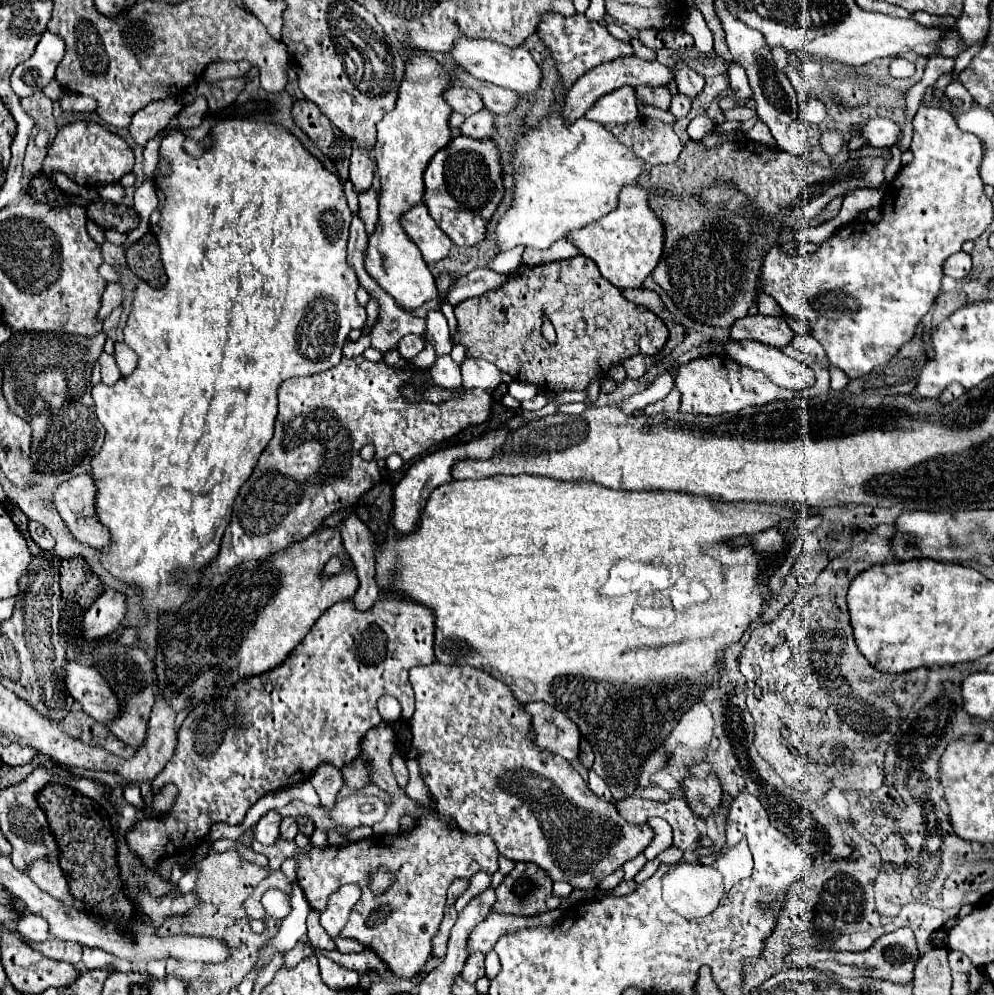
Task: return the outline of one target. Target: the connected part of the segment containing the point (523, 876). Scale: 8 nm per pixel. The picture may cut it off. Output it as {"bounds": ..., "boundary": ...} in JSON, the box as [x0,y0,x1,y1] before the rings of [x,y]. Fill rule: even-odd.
{"bounds":[492,861,560,915],"boundary":[[[520,861],[496,887],[496,903],[492,911],[536,915],[556,907],[560,907],[560,897],[552,893],[550,875],[534,863]]]}

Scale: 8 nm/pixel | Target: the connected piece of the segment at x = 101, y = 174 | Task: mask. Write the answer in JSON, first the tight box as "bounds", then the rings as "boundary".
{"bounds":[42,119,134,187],"boundary":[[[76,119],[58,131],[54,143],[48,149],[42,171],[50,177],[54,173],[64,173],[78,185],[96,187],[104,183],[118,183],[122,175],[132,171],[132,167],[134,167],[134,153],[132,147],[122,137],[110,133],[96,121]]]}

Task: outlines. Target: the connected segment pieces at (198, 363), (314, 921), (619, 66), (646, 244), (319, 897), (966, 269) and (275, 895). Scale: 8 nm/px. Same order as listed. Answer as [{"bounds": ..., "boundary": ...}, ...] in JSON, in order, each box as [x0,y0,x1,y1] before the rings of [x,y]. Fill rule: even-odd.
[{"bounds":[90,117,366,617],"boundary":[[[228,117],[216,122],[212,137],[216,139],[214,147],[206,151],[200,159],[194,159],[182,151],[184,137],[180,135],[180,131],[172,131],[161,142],[159,157],[168,160],[169,165],[172,165],[172,173],[162,181],[156,181],[156,193],[160,197],[156,237],[168,281],[162,289],[152,289],[141,281],[136,289],[132,313],[124,327],[124,343],[130,345],[140,357],[136,371],[130,377],[122,377],[120,381],[116,381],[112,387],[104,383],[92,387],[96,417],[106,429],[104,445],[90,461],[90,475],[96,485],[96,519],[110,531],[110,543],[102,549],[100,563],[110,575],[138,587],[138,591],[142,593],[142,609],[148,617],[178,611],[182,603],[186,603],[198,589],[200,571],[216,559],[238,489],[250,477],[260,453],[272,439],[274,419],[278,413],[278,387],[286,379],[306,377],[336,367],[340,363],[342,345],[348,339],[348,333],[352,329],[362,329],[366,323],[366,311],[354,295],[358,289],[358,279],[354,269],[346,261],[352,212],[348,209],[340,179],[334,173],[326,171],[322,163],[312,157],[292,133],[272,123],[258,123],[245,117]],[[180,569],[186,573],[184,579],[178,579],[174,575]]]},{"bounds":[307,911,336,950],"boundary":[[[311,911],[307,918],[307,936],[316,950],[333,950],[336,948],[333,939],[320,924],[318,912]]]},{"bounds":[562,57,674,123],"boundary":[[[624,57],[624,59],[616,59],[616,61],[610,61],[610,63],[604,63],[604,65],[598,65],[596,69],[590,69],[588,73],[584,73],[572,87],[570,91],[566,93],[566,99],[564,99],[564,109],[562,109],[562,119],[566,123],[572,123],[576,121],[578,117],[584,117],[584,113],[592,107],[592,103],[614,91],[614,89],[620,89],[624,85],[630,85],[630,87],[638,87],[638,85],[668,85],[670,81],[674,81],[672,77],[672,71],[666,69],[666,65],[658,63],[658,61],[642,61],[638,57]]]},{"bounds":[570,185,662,289],"boundary":[[[634,185],[622,189],[618,209],[612,211],[608,217],[596,221],[596,225],[588,225],[572,235],[570,241],[578,245],[578,249],[598,265],[600,273],[618,289],[642,287],[644,279],[652,273],[658,265],[662,255],[662,225],[656,213],[648,209],[648,189],[642,185]]]},{"bounds":[252,817,498,979],"boundary":[[[424,817],[420,821],[420,825],[416,825],[416,829],[408,835],[372,835],[372,837],[366,837],[362,841],[354,841],[354,843],[344,845],[344,847],[328,845],[324,849],[312,849],[312,845],[310,845],[306,851],[298,851],[294,841],[278,839],[274,845],[262,845],[258,841],[252,841],[252,849],[270,859],[270,869],[278,869],[284,859],[296,857],[298,859],[298,885],[302,887],[308,903],[316,911],[326,911],[328,897],[334,891],[338,891],[342,885],[346,885],[346,883],[358,885],[362,891],[362,897],[352,907],[348,923],[340,931],[340,937],[356,939],[364,947],[372,949],[380,959],[384,959],[390,965],[390,969],[394,971],[394,977],[398,977],[398,979],[408,979],[414,973],[418,973],[420,967],[430,957],[430,951],[432,951],[430,937],[436,935],[436,929],[440,927],[440,921],[444,917],[446,889],[450,887],[450,883],[458,877],[472,877],[478,871],[494,873],[498,869],[498,849],[488,835],[468,835],[460,829],[452,829],[452,827],[444,825],[442,821],[438,821],[434,817]],[[380,865],[392,869],[396,873],[398,881],[396,881],[396,885],[392,885],[392,889],[388,889],[388,893],[376,897],[368,889],[368,877],[370,877],[370,869],[376,869]]]},{"bounds":[944,251,972,281],"boundary":[[[958,251],[956,255],[948,257],[948,261],[944,263],[944,273],[950,275],[950,277],[954,277],[956,281],[964,279],[970,273],[970,269],[972,269],[972,259],[964,251]]]},{"bounds":[262,891,290,919],"boundary":[[[266,891],[262,897],[262,905],[276,919],[284,919],[290,913],[290,899],[278,891]]]}]

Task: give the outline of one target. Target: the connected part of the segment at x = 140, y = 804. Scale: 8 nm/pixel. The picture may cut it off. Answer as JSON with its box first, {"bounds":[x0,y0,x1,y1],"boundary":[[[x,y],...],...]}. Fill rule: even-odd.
{"bounds":[124,787,146,810],"boundary":[[[124,787],[124,799],[133,804],[139,810],[145,810],[146,804],[142,797],[140,797],[140,789],[130,789],[130,787]]]}

